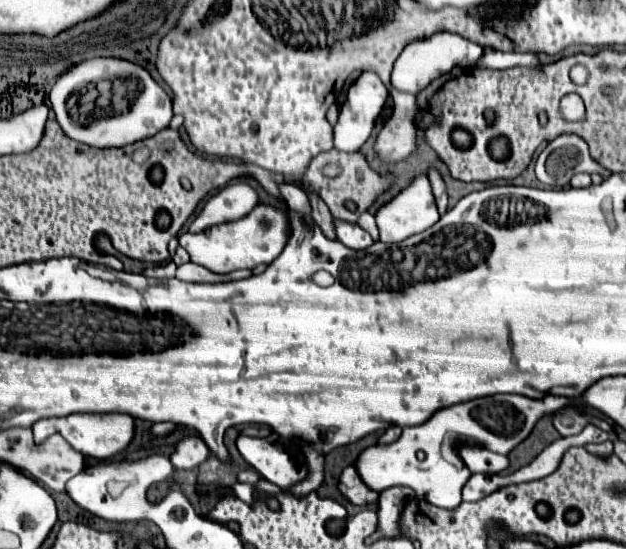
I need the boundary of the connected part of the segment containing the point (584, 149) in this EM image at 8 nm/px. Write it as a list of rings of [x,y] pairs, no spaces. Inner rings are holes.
[[[562,134],[548,142],[546,150],[542,150],[536,160],[536,178],[548,186],[566,188],[570,178],[578,172],[610,176],[608,170],[592,160],[586,142],[574,134]]]

